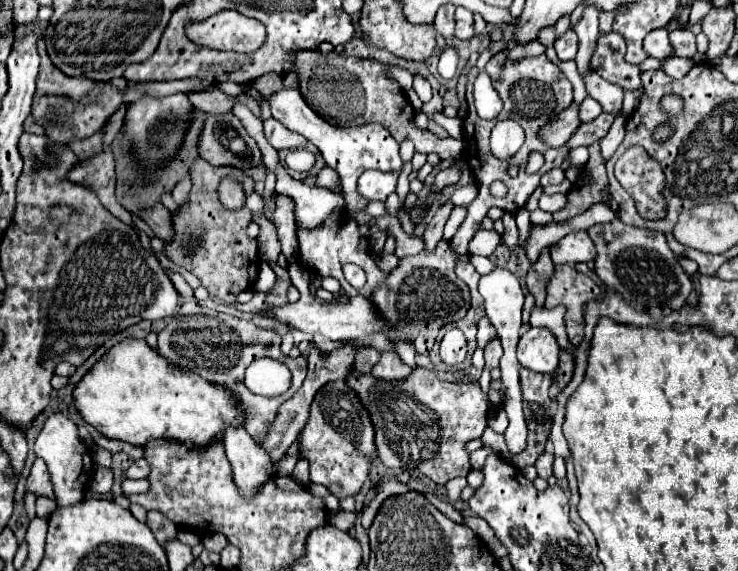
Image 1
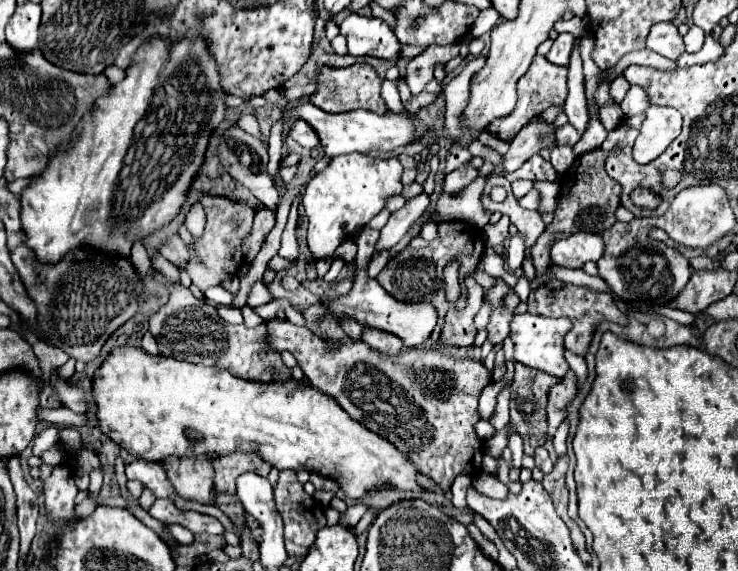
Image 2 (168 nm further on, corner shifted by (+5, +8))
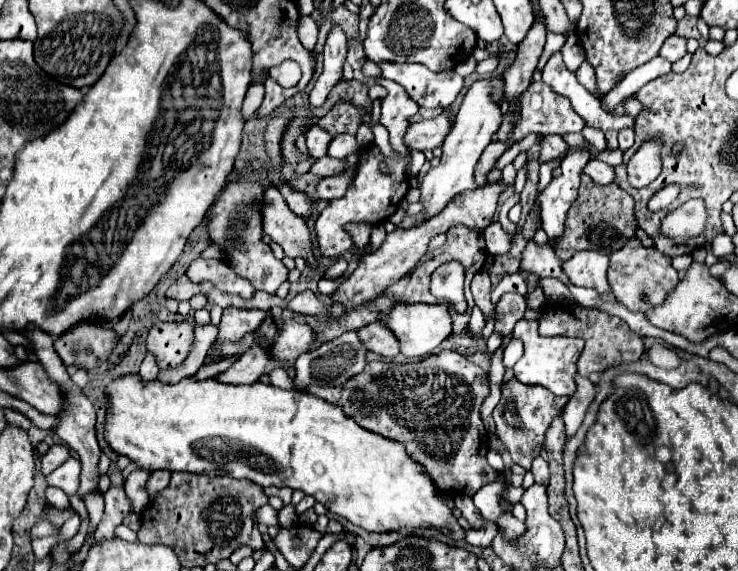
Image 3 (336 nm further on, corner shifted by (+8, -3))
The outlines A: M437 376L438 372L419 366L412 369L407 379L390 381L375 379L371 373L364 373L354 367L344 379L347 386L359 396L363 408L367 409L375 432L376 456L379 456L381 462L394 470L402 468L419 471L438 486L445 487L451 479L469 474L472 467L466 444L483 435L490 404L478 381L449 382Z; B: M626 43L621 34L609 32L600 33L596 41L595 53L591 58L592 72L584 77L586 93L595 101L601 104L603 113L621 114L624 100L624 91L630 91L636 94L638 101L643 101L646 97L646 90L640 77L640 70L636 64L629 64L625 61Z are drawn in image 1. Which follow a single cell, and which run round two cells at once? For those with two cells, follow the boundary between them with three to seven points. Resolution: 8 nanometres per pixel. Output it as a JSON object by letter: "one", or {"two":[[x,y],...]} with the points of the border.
{"A":"one","B":{"two":[[592,71],[596,71],[607,81],[620,86],[624,90]]}}

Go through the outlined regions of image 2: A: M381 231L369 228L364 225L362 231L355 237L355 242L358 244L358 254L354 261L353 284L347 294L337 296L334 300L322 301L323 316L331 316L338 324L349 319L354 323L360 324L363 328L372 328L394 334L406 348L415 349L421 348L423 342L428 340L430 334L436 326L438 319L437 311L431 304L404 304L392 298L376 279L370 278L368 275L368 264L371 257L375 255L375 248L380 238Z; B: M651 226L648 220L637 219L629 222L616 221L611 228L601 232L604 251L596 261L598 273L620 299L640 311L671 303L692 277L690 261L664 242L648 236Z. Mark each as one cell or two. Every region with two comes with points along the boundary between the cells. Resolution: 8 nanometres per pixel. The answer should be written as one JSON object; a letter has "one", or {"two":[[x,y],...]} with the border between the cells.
{"A":"one","B":"one"}

